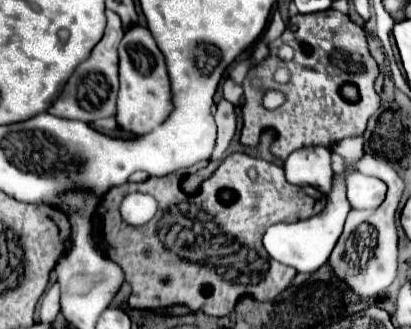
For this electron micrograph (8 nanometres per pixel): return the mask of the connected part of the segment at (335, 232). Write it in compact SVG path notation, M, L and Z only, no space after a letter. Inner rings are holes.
M337 174L333 178L333 190L327 196L327 206L323 208L323 212L315 214L313 218L301 220L301 222L273 224L273 226L267 228L267 232L263 236L263 246L273 260L277 260L281 264L287 264L287 266L291 266L299 272L313 272L329 260L331 250L335 248L337 238L341 236L345 216L351 208L347 198L345 198L345 176L347 174Z

